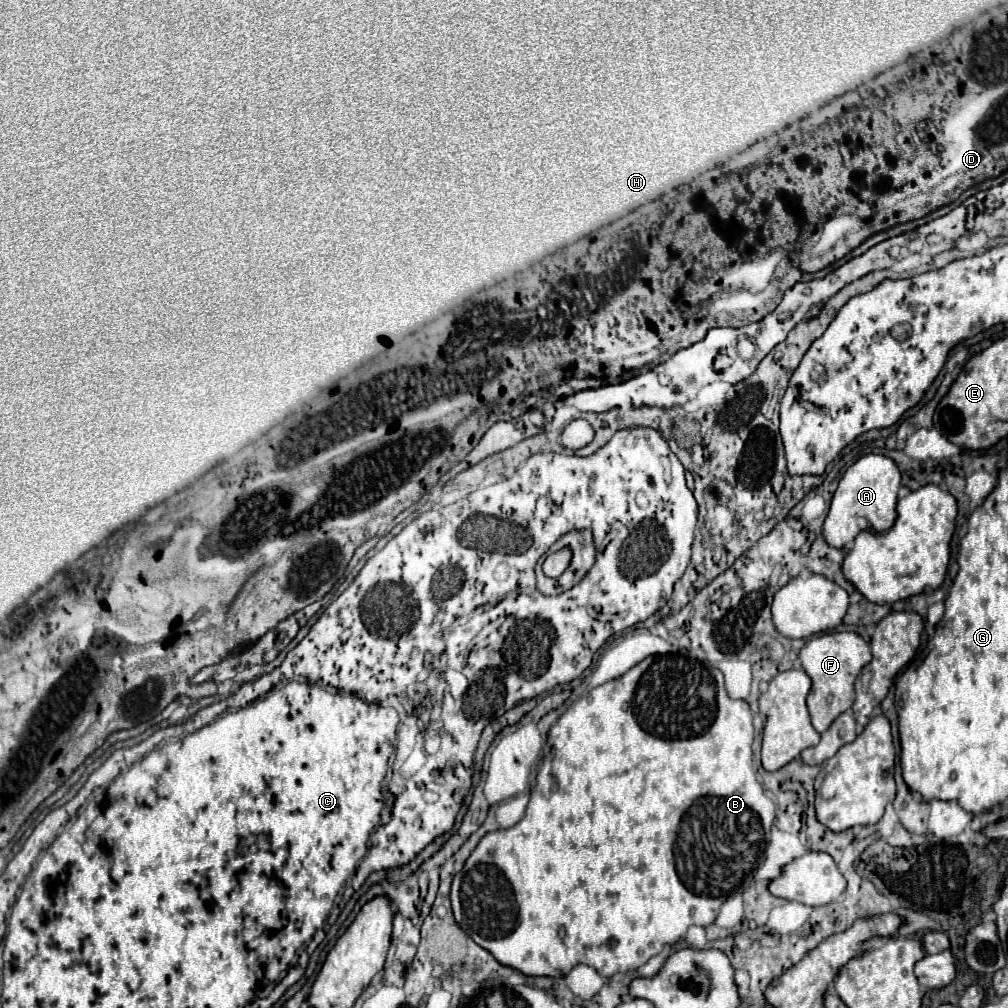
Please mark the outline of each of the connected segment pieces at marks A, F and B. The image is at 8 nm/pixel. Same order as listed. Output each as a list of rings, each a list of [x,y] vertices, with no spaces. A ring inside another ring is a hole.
[[[865,454],[847,468],[833,494],[827,518],[823,522],[823,536],[829,546],[847,546],[861,530],[883,532],[895,522],[897,492],[901,486],[901,472],[897,464],[883,454]]]
[[[829,632],[811,638],[799,652],[803,670],[813,680],[813,688],[807,698],[807,708],[811,714],[813,728],[817,732],[825,732],[831,722],[845,710],[853,706],[855,690],[853,682],[859,676],[861,668],[871,662],[869,644],[855,632]]]
[[[681,654],[649,656],[627,674],[593,688],[589,696],[573,702],[551,726],[547,738],[549,754],[545,754],[539,768],[537,784],[531,790],[531,800],[523,820],[513,828],[485,834],[467,858],[463,870],[455,874],[451,884],[451,904],[457,924],[501,964],[521,970],[527,976],[553,976],[553,972],[563,976],[581,962],[593,966],[605,978],[615,972],[639,968],[651,956],[659,954],[665,944],[673,944],[683,938],[689,926],[711,924],[723,904],[723,898],[739,888],[743,876],[749,874],[753,864],[763,854],[775,818],[775,804],[765,796],[753,770],[752,743],[753,714],[749,704],[745,700],[731,700],[723,686],[721,670],[695,658]]]

